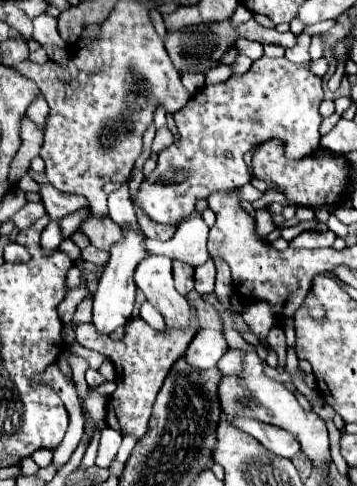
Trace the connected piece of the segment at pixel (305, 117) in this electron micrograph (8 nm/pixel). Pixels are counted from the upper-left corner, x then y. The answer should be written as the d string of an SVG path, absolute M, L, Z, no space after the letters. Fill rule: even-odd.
M262 56L252 64L246 74L232 74L228 80L204 86L198 90L190 102L174 114L176 128L180 132L180 142L168 146L158 154L158 166L154 172L142 182L136 202L142 210L156 222L178 226L186 218L196 212L196 202L200 198L208 198L208 194L218 190L232 190L246 184L246 162L244 154L254 146L278 138L284 144L284 156L288 160L304 158L312 154L312 150L320 142L320 122L318 106L322 102L322 80L310 72L306 64L294 64L286 58L266 58Z

